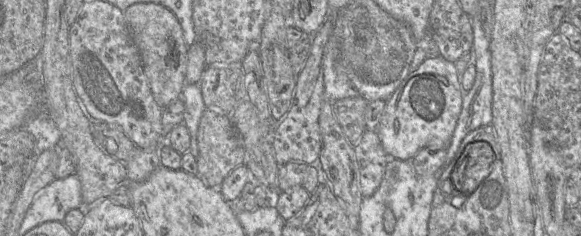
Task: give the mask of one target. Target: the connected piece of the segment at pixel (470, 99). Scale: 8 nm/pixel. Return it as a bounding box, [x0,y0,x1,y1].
[442,16,493,167]

